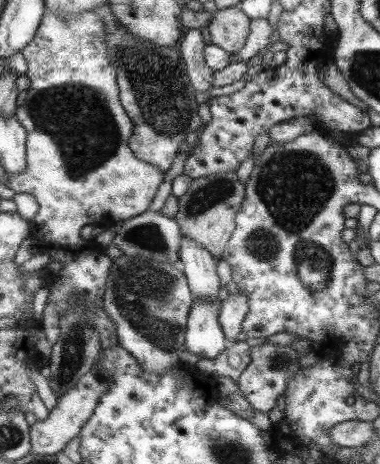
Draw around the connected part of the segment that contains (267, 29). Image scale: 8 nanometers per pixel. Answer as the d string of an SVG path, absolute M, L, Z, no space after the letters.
M268 18L250 20L250 33L248 34L246 45L234 55L228 56L229 64L231 62L248 62L260 54L260 50L268 43L272 42L272 34L276 34L276 26L268 22Z

